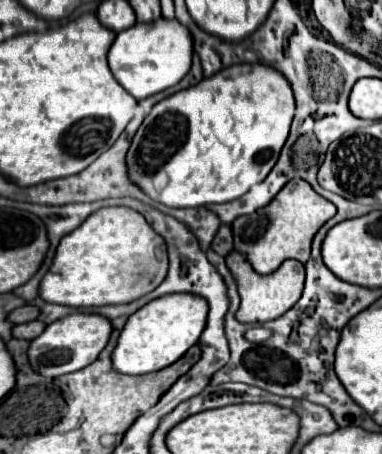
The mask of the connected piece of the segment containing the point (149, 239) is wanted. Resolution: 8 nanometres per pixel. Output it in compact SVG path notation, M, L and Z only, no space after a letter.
M102 207L60 241L54 263L42 279L40 297L72 307L130 303L154 291L166 273L166 241L148 225L144 215L130 207Z

